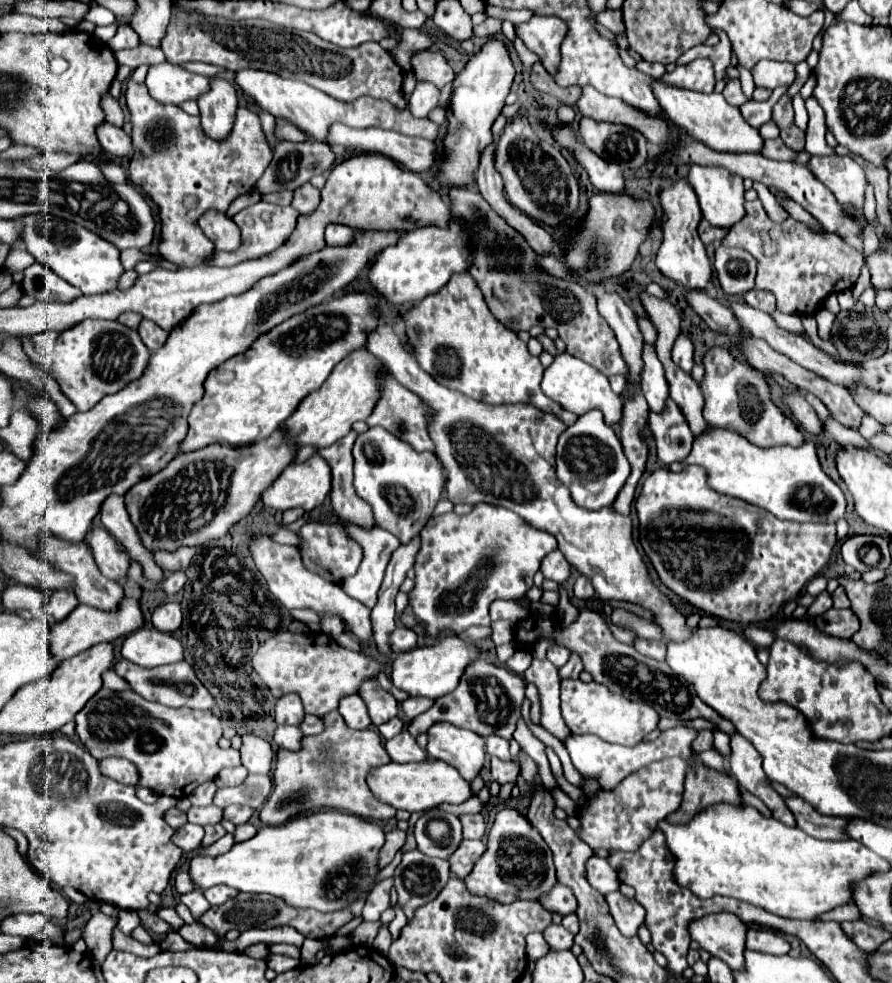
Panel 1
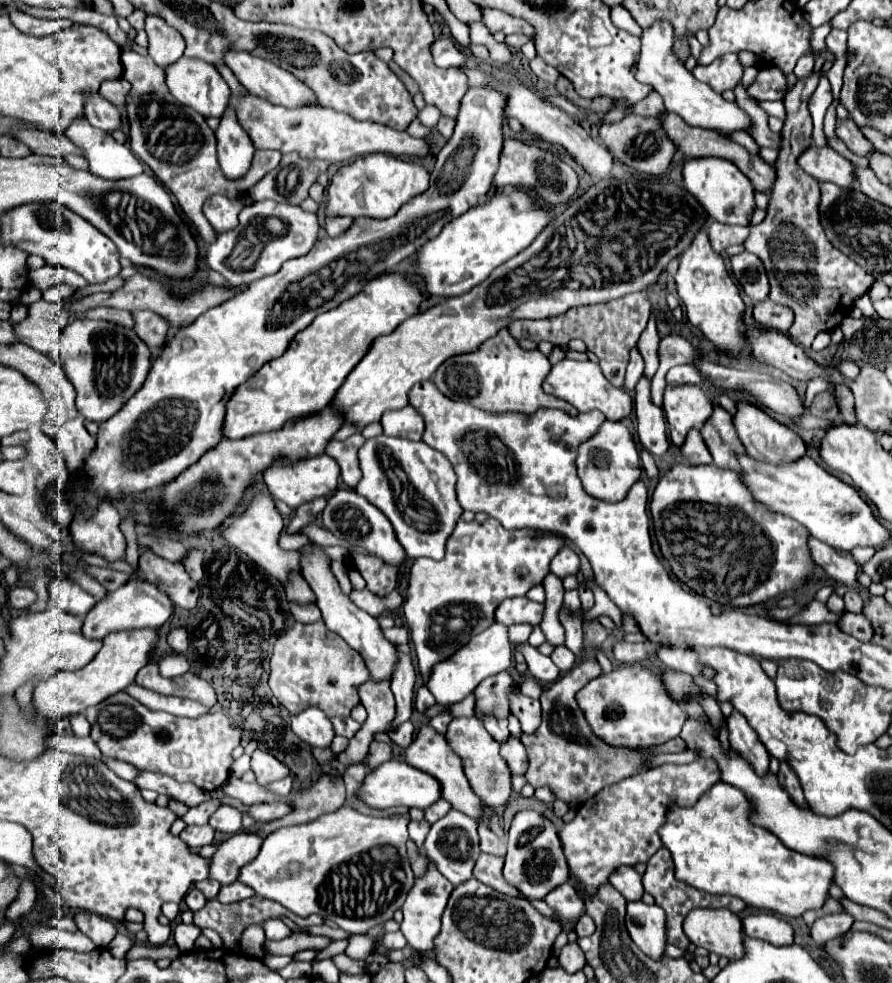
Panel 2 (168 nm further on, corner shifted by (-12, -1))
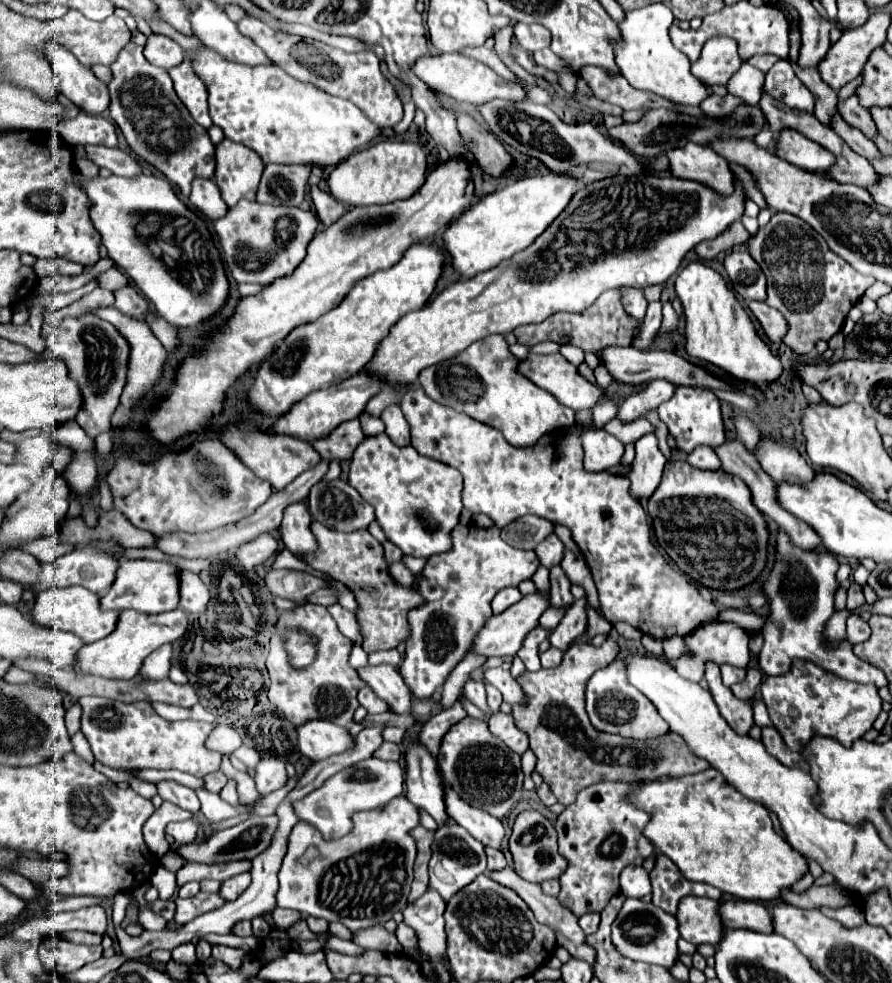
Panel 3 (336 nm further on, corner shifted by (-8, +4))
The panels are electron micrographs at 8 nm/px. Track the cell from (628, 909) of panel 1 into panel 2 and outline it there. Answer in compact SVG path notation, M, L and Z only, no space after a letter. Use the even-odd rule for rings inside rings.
M628 902L626 930L632 942L652 960L662 960L666 950L666 912L660 906Z

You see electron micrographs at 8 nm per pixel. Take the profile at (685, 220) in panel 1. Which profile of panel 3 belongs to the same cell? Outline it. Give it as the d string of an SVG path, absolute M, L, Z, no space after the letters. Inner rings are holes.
M704 261L688 263L676 277L676 293L684 305L686 325L686 351L690 357L704 359L728 371L732 377L756 383L760 389L780 377L782 363L770 353L768 345L758 337L752 319L742 309L734 291L728 289L720 273Z

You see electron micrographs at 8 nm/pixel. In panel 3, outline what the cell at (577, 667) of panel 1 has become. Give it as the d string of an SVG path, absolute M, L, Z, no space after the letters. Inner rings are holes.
M560 565L550 569L550 605L554 609L568 609L574 603L574 597L570 593L570 581Z

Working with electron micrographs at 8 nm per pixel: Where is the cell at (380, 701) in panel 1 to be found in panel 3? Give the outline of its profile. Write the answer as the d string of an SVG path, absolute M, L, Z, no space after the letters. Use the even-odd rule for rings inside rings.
M362 687L358 691L358 701L368 713L386 713L388 711L388 703L384 703L384 699L374 695L370 687Z

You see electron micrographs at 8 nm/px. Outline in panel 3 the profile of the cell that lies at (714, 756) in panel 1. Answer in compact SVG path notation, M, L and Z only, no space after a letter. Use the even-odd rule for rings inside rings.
M642 781L596 783L580 791L576 801L558 815L554 827L558 833L560 855L564 855L564 859L568 861L568 869L560 877L562 889L558 899L576 917L592 911L602 911L608 899L620 891L620 871L626 865L642 865L644 859L654 855L654 845L648 843L642 833L652 815L628 803L628 795L640 785Z

